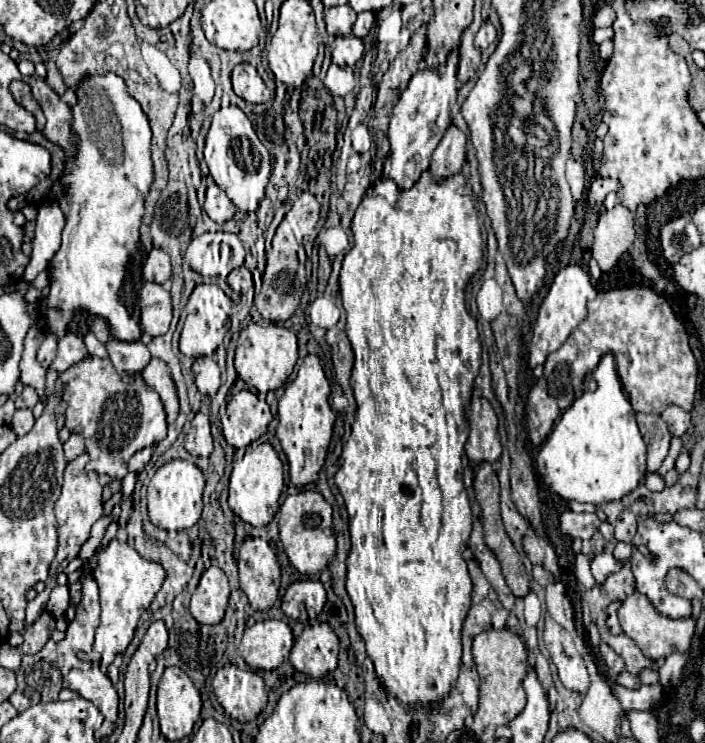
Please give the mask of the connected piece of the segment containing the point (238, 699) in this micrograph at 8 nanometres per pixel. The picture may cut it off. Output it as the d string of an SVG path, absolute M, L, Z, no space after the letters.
M234 664L216 672L212 688L226 714L238 722L254 720L268 702L264 680L254 670L242 670Z

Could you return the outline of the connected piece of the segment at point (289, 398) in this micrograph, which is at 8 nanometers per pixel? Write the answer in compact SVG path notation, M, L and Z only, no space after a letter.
M306 356L302 366L298 368L296 380L288 384L284 396L278 402L278 420L280 420L278 438L280 438L282 450L286 452L286 458L290 464L290 480L298 488L318 478L318 472L328 452L328 444L332 438L332 426L336 420L336 414L332 412L328 404L328 396L330 396L330 384L324 376L318 356Z

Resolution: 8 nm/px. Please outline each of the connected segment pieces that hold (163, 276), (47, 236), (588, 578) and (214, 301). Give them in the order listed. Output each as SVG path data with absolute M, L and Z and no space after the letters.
M154 248L144 264L144 280L146 282L158 282L158 284L166 284L172 276L172 264L170 264L170 256L160 250Z
M46 200L36 218L36 234L32 240L30 262L24 272L24 282L34 282L40 272L48 268L54 254L60 248L60 238L64 230L64 214L56 200Z
M578 554L574 558L574 566L576 566L576 578L578 578L578 582L584 588L592 588L592 586L595 586L594 576L590 572L590 562L588 562L588 558L584 554Z
M198 284L186 304L186 320L179 339L179 350L184 356L212 356L230 330L232 300L216 284Z

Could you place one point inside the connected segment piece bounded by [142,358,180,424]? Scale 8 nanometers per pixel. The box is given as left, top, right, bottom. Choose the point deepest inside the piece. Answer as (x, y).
(155, 375)

